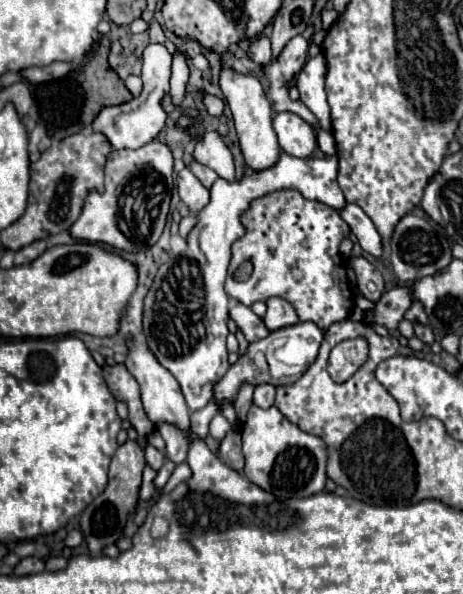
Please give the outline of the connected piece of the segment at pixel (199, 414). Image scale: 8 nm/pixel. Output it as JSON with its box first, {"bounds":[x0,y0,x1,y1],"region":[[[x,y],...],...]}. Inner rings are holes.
{"bounds":[189,401,219,439],"region":[[[209,401],[203,409],[199,411],[193,411],[189,417],[191,417],[191,427],[189,427],[189,433],[197,435],[199,439],[205,439],[207,433],[209,433],[209,423],[213,419],[213,415],[219,413],[219,403],[217,401]]]}

